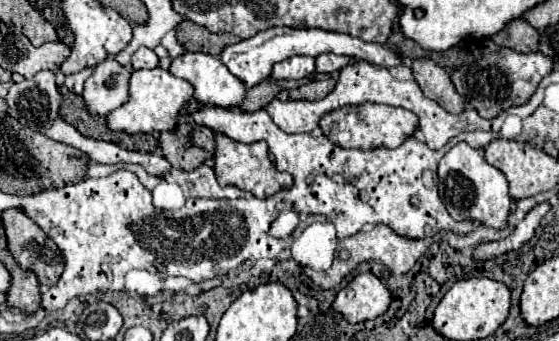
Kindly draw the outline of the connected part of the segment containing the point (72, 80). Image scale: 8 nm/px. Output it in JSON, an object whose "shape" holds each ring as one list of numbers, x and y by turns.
{"shape":[[85,69,85,71,81,71,81,73,67,75,67,79,65,79,65,87,67,87,69,91,81,95,81,93,83,93,83,83,85,83,85,79,87,79,91,73,93,73,93,69]]}

